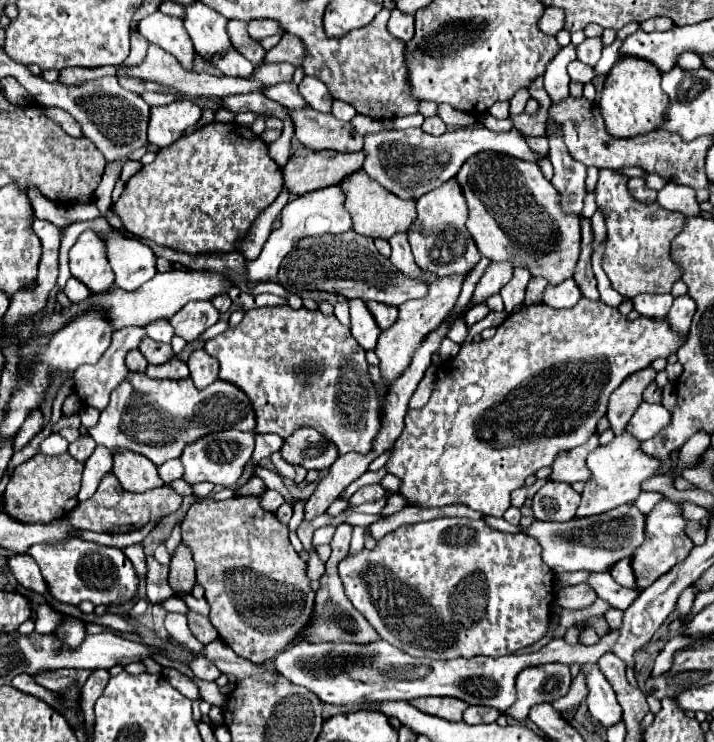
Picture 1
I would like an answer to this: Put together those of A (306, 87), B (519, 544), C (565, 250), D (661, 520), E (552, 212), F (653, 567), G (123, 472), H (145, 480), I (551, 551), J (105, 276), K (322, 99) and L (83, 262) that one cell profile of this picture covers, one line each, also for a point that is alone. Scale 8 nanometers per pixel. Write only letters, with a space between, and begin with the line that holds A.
A K
B
C E
D F
G H
I
J L

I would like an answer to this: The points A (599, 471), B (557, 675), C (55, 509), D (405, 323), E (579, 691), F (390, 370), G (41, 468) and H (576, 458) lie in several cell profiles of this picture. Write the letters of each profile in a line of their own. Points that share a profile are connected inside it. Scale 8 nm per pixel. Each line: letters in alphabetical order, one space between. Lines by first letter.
A
B
C G
D F
E
H

